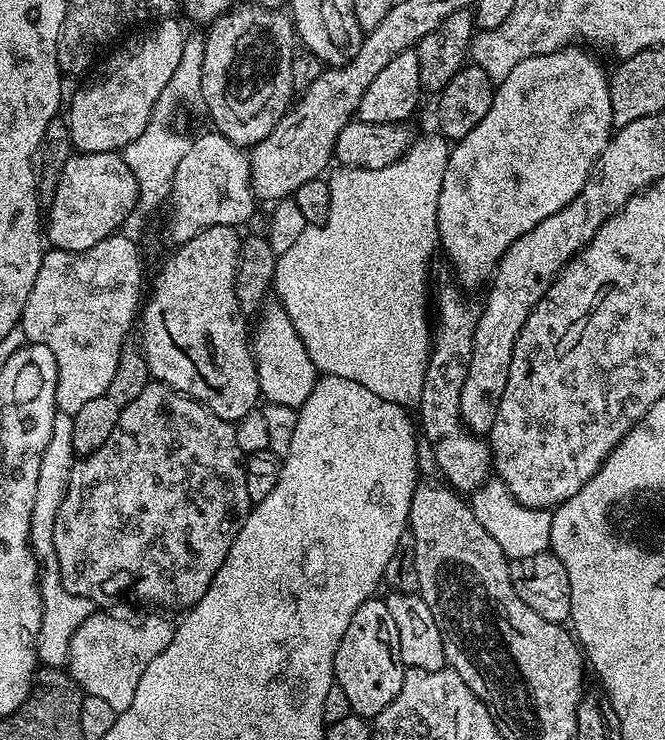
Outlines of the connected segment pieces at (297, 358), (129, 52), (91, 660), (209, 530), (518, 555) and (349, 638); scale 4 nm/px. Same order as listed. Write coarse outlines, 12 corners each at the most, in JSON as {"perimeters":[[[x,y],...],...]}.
{"perimeters":[[[284,308],[252,336],[261,395],[299,408],[318,373]],[[164,18],[66,113],[76,152],[123,150],[146,130],[182,58]],[[93,611],[70,638],[67,675],[130,710],[173,621]],[[150,382],[67,473],[60,585],[187,610],[253,507],[235,427]],[[499,479],[471,493],[474,518],[509,561],[549,551],[552,512]],[[383,599],[362,602],[334,654],[335,687],[374,718],[402,690]]]}

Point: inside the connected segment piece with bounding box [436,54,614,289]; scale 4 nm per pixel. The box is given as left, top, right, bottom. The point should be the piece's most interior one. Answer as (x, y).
(550, 118)

